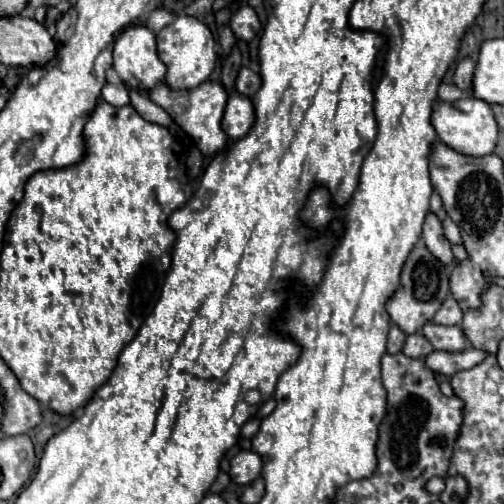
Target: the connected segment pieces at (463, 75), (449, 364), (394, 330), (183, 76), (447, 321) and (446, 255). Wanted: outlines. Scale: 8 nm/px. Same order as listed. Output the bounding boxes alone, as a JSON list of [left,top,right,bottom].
[[453,58,475,92],[425,346,489,376],[387,324,405,352],[157,16,217,90],[433,294,463,326],[423,212,455,264]]

